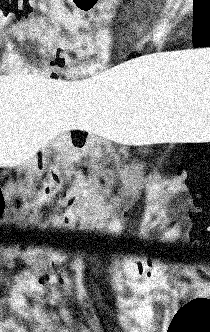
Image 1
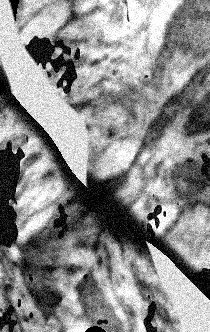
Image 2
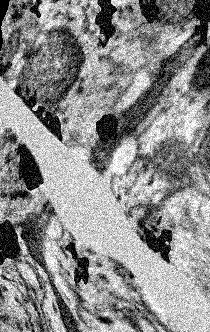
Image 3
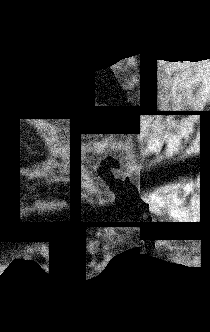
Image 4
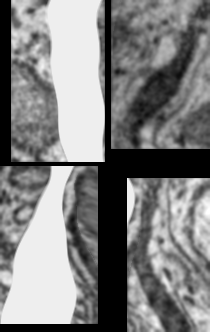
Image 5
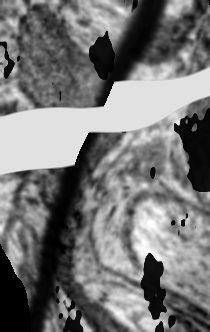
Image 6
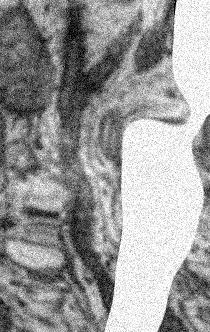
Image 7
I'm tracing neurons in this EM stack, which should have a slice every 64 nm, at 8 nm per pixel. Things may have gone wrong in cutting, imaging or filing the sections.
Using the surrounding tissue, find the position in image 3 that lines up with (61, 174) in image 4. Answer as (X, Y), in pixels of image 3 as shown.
(170, 91)

